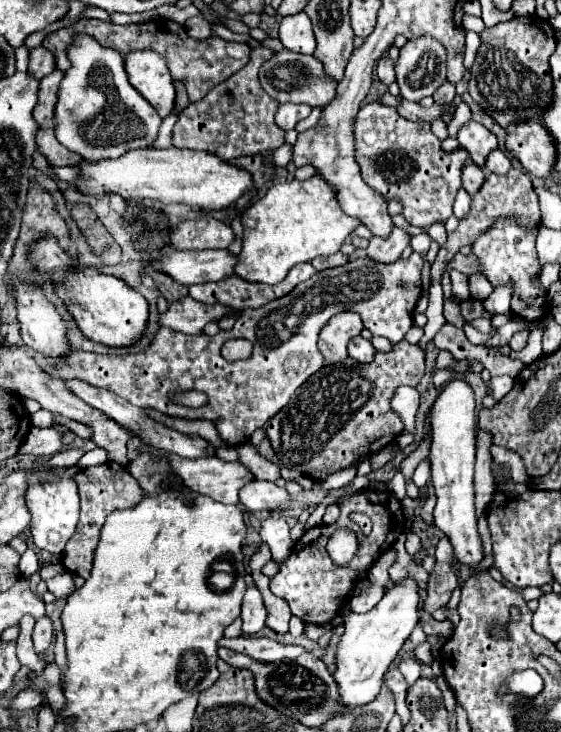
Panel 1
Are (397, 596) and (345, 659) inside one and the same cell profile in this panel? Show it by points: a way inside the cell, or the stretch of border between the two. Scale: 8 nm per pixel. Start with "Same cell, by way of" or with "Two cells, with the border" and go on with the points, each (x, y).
Same cell, by way of (374, 626)

